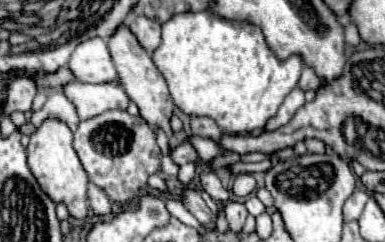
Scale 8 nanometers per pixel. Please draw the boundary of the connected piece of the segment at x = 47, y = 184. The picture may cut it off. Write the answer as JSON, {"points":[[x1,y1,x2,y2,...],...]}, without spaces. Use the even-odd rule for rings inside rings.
{"points":[[44,121,42,127,30,135,30,145,28,145,28,167,32,175,36,177,40,189,54,201,54,203,64,203,70,211,72,217,84,219,88,217,88,175,82,169,78,155,74,153,72,147,72,131,68,125,62,125,62,121]]}

